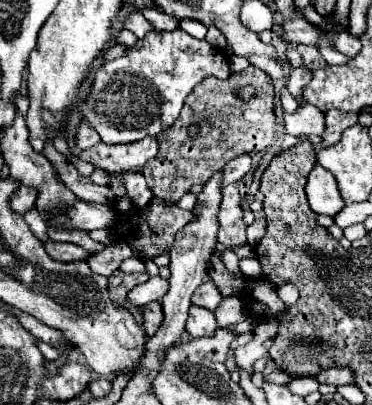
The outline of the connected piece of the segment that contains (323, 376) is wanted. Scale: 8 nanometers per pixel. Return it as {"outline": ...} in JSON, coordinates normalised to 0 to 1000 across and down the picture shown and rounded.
{"outline":[[[898,906],[898,911],[876,911],[876,916],[860,916],[849,931],[844,931],[855,946],[876,946],[876,951],[941,951],[952,946],[946,941],[946,916],[941,911],[925,911],[925,906]]]}

